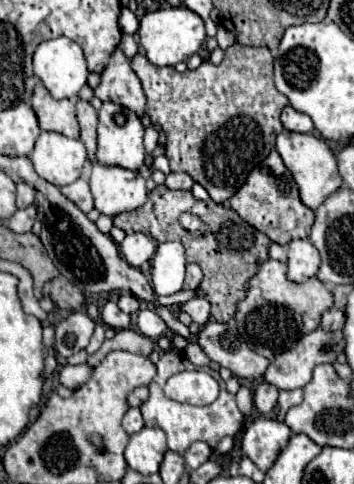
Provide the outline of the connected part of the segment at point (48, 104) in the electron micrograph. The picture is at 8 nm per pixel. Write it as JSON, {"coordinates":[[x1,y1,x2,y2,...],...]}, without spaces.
{"coordinates":[[38,84,34,88,32,108,38,116,38,122,40,122,42,130,60,132,68,138,78,138,80,136,74,100,68,100,68,98,54,100,50,96,50,92,44,88,44,84]]}

